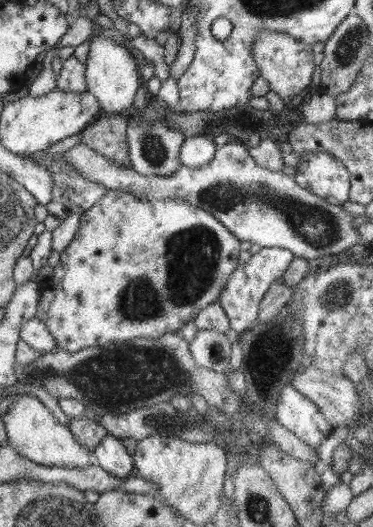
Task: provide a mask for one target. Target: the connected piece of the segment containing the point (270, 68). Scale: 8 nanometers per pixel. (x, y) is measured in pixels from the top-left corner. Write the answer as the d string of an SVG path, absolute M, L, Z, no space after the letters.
M263 32L254 39L252 52L260 77L268 82L269 89L277 93L284 102L289 102L292 95L301 95L303 90L307 91L315 66L311 46L287 34Z

